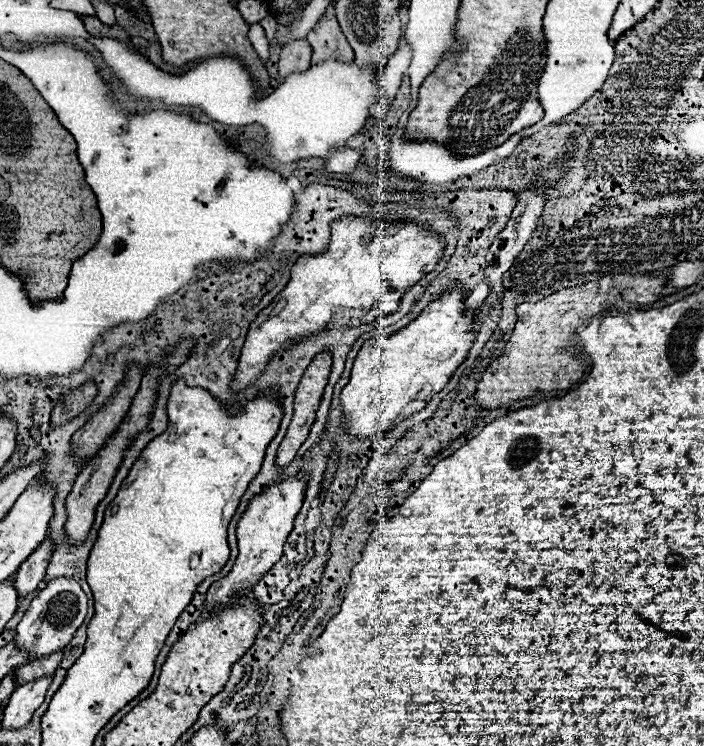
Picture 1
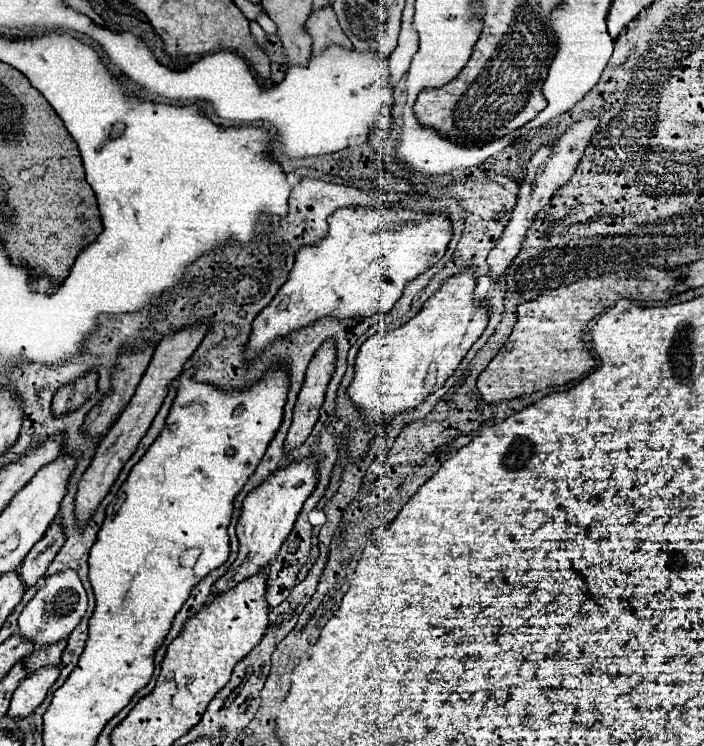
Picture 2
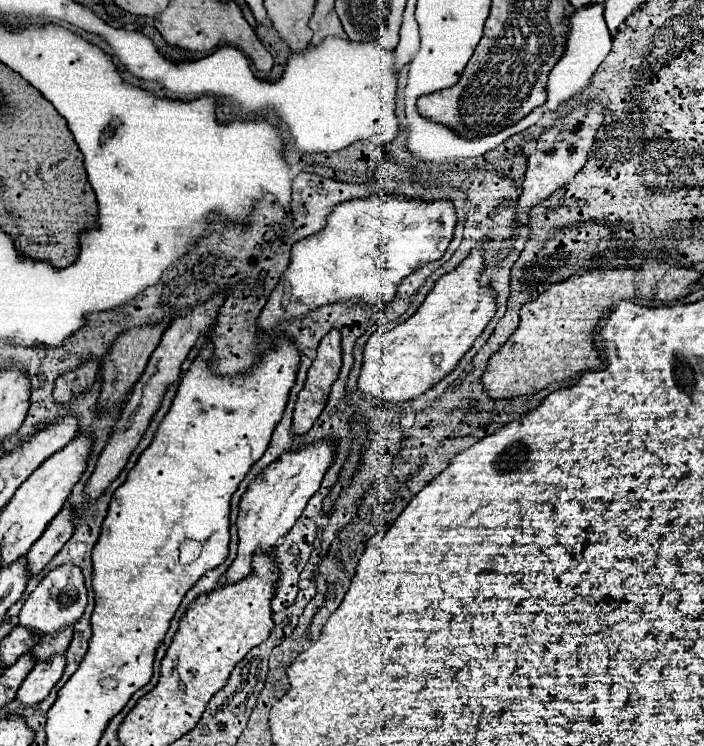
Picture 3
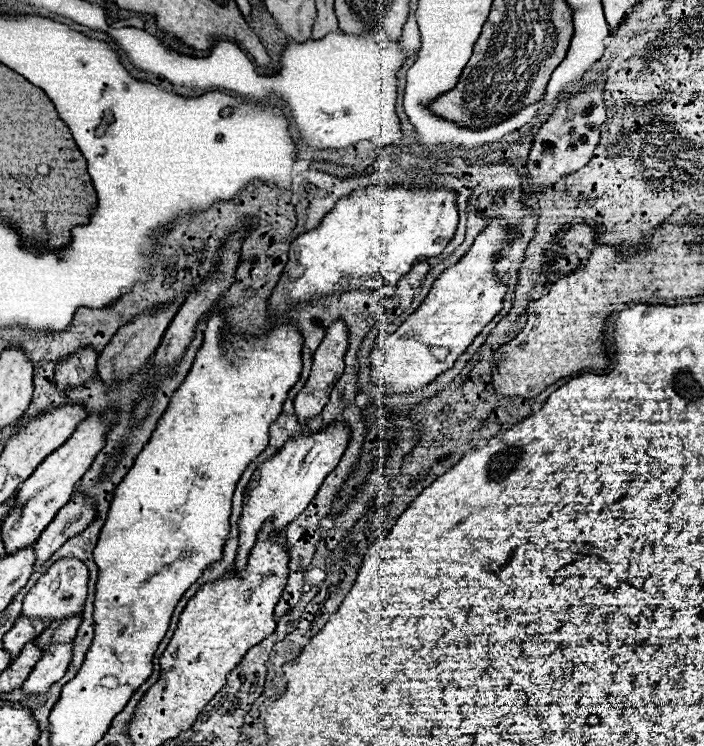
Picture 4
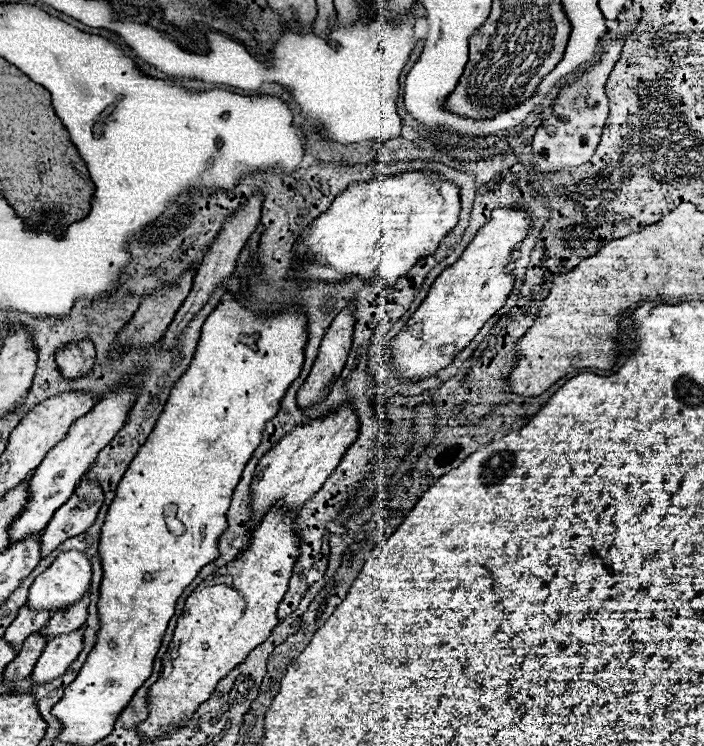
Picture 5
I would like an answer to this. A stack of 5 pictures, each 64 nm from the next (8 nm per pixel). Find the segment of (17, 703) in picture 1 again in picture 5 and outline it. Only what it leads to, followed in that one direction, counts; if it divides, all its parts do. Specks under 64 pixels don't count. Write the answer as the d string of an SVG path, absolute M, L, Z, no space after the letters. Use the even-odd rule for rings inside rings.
M84 626L70 632L70 634L60 634L52 638L44 650L42 656L38 658L34 670L32 670L32 680L34 684L44 684L60 674L66 672L66 668L76 660L84 646Z

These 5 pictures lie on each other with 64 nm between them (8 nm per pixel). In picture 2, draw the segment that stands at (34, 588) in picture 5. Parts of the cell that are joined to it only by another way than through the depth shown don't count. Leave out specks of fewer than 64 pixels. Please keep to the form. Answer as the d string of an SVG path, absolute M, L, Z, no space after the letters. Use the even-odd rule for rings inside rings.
M64 570L48 576L44 580L44 586L34 594L34 598L24 606L18 622L20 622L20 634L24 638L30 638L36 646L48 646L58 640L64 640L70 636L70 632L78 626L86 612L86 592L78 578L76 570Z

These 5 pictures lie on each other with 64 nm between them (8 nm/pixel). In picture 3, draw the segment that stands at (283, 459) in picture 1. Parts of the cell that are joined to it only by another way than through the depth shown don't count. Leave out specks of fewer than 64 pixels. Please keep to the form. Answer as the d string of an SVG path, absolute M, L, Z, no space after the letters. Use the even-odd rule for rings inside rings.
M330 330L320 346L318 356L308 370L308 380L296 398L294 406L294 434L304 434L318 420L328 400L330 388L336 382L342 368L342 334Z

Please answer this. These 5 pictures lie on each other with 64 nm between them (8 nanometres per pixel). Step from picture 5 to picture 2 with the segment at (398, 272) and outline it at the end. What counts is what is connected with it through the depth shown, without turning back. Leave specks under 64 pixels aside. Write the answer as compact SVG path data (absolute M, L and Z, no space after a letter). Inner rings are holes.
M400 204L390 206L354 206L340 208L328 218L328 234L318 244L302 246L296 252L296 262L288 274L288 280L272 298L272 302L258 314L252 322L252 336L246 356L254 358L276 338L282 338L302 326L310 326L310 322L334 316L334 318L354 318L354 316L374 316L376 312L388 312L394 308L408 280L416 278L430 266L434 266L446 252L448 242L452 238L452 222L444 212L414 212Z

